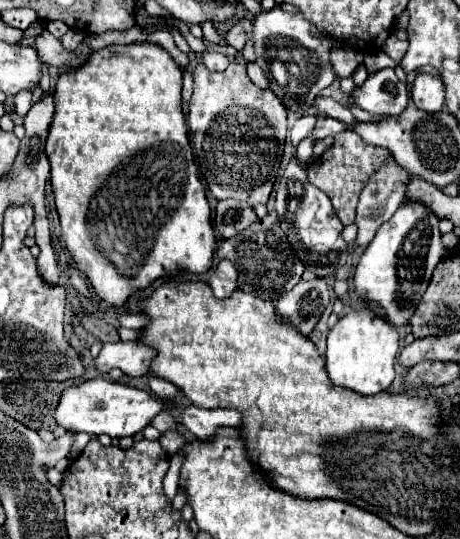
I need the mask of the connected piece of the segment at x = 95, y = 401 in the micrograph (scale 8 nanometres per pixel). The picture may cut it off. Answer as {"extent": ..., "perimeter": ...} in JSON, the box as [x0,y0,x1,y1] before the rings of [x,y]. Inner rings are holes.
{"extent":[55,378,165,438],"perimeter":[[[93,378],[63,390],[59,404],[55,408],[55,422],[71,432],[87,434],[107,434],[111,438],[125,438],[141,432],[153,416],[165,408],[163,402],[149,396],[143,390],[109,382],[105,378]]]}

